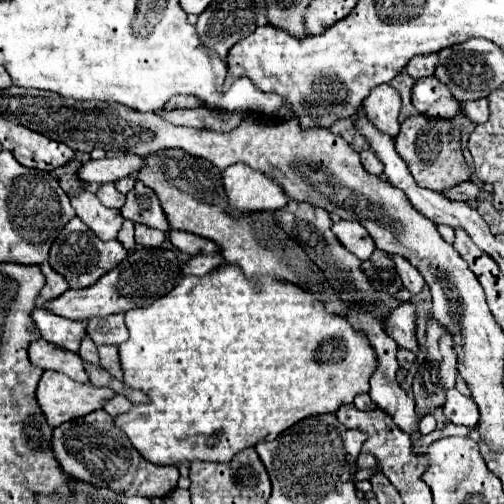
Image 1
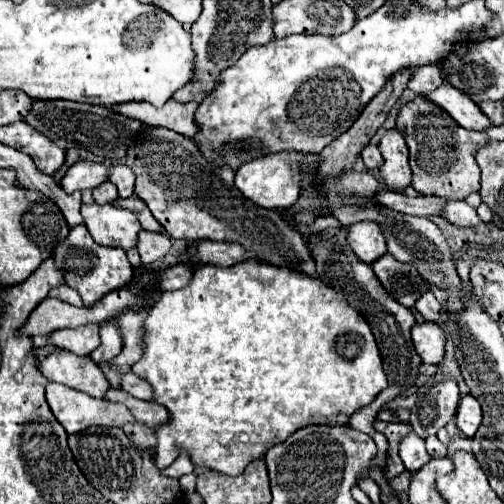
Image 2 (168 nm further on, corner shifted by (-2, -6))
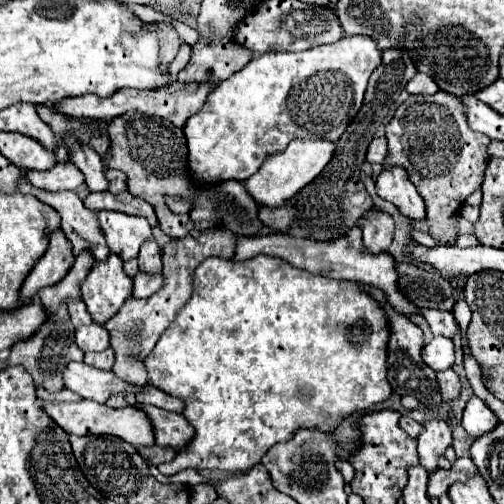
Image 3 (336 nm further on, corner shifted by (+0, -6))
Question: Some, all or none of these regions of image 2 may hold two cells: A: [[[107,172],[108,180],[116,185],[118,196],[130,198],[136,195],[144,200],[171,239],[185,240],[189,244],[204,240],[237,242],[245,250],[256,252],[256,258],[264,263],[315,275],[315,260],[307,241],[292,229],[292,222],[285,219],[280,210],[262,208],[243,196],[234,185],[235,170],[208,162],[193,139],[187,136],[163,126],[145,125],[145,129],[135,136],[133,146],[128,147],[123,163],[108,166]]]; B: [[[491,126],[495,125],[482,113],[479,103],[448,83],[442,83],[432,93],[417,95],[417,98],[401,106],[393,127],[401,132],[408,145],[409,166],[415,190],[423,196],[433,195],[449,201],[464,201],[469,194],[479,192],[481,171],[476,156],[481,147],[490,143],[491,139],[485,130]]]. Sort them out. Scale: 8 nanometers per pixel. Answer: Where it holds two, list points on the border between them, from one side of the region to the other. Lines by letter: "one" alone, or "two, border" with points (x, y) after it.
A: two, border (122, 163), (134, 175), (133, 192), (135, 194)
B: two, border (424, 96), (439, 105), (463, 127), (484, 131)

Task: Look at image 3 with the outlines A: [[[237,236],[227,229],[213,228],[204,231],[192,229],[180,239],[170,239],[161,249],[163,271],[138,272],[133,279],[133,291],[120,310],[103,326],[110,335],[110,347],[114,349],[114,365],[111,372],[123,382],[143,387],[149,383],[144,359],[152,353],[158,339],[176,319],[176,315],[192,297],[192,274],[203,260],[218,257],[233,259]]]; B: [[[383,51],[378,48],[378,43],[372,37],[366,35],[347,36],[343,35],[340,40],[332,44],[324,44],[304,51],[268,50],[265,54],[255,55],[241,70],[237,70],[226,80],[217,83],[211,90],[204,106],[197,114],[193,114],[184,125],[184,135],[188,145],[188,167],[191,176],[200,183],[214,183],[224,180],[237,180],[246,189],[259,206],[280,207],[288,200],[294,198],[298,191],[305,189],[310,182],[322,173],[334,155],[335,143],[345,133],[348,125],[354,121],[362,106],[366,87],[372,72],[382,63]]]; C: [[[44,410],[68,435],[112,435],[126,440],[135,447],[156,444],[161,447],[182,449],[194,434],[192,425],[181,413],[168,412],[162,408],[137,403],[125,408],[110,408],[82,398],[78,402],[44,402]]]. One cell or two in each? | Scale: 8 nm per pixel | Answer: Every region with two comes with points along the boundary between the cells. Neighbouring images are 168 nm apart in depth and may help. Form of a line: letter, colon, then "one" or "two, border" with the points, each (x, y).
A: two, border (163, 271), (164, 283), (155, 292), (147, 297), (131, 297)
B: two, border (335, 142), (322, 138), (295, 138), (283, 149), (269, 154), (257, 170), (241, 183)
C: two, border (133, 407), (139, 408), (149, 419), (155, 443)

